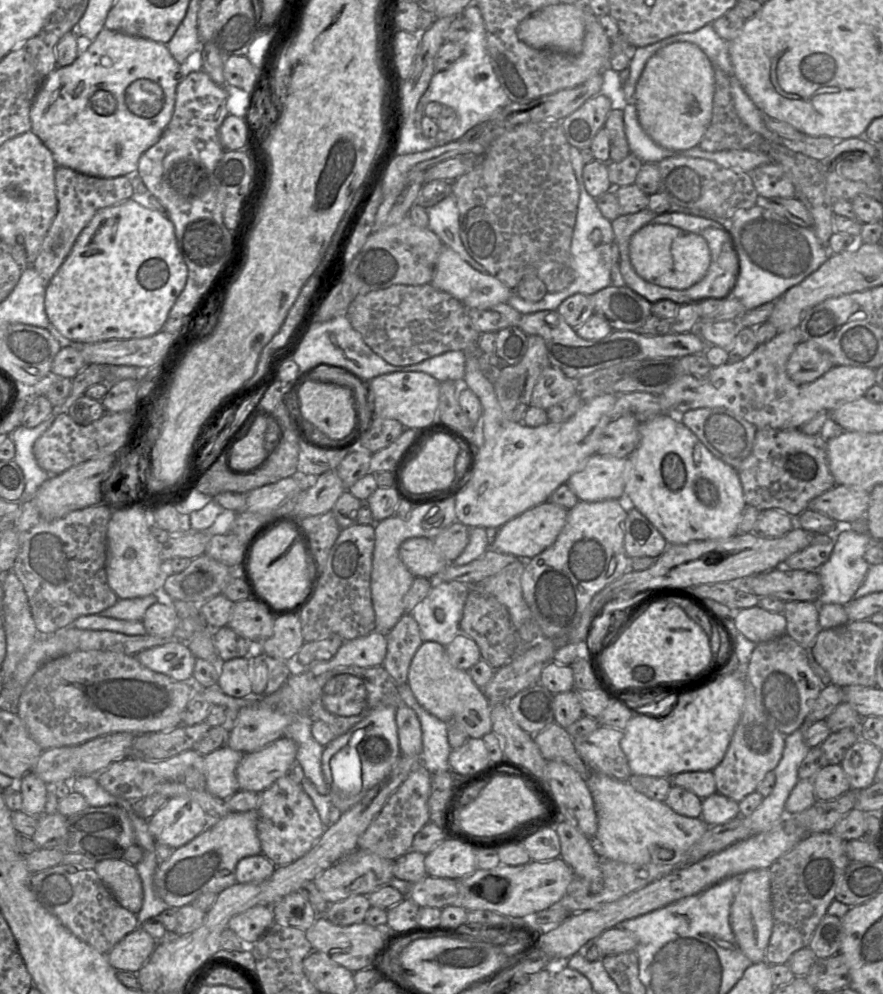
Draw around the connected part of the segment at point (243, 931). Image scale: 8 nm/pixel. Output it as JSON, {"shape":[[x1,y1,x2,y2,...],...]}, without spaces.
{"shape":[[254,906,233,916,228,922,231,929,245,945,257,942,274,924,272,907]]}

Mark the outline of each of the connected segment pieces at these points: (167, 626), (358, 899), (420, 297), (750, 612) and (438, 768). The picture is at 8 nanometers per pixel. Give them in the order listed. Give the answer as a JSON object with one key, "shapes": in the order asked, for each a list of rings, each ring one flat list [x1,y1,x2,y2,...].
{"shapes":[[[156,602,146,610,142,619,148,634,170,636,179,624,179,616,173,602]],[[355,895,330,904,324,914,319,916,324,916,338,926,349,926,363,923,370,907,368,896]],[[431,283,417,286,397,284,360,294,350,303,347,317,365,343,385,361,395,366,417,364,448,351,474,352,481,335,468,314,468,308]],[[759,606,735,611,735,627,750,641,758,644,786,633,783,613,773,613]],[[408,683,398,685,402,704,415,711,422,730,421,764,431,775,450,771,449,725,426,711,416,700]]]}

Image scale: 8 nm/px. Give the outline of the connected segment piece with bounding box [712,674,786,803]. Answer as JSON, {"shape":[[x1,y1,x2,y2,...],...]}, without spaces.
{"shape":[[746,674,745,701,741,718,723,760,712,770,717,792,739,803,756,791,766,774,778,765,783,754,785,738,786,735,782,734,757,707,754,687]]}

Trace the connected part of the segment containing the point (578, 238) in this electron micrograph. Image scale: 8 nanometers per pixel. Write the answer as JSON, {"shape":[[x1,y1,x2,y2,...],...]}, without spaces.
{"shape":[[571,146,569,149,570,161,576,181,579,187,579,203,577,207,576,222,571,241,571,266,574,272,573,282,564,290,557,293,549,293,538,302,529,302,517,295,513,291,507,304,519,311,522,315,539,311,557,310,559,305,568,297,575,294,594,295,598,291,611,286,612,245,614,243,614,233,611,221,606,219,599,211,595,198,591,197,585,189,582,179,584,163,580,155,580,150]]}

